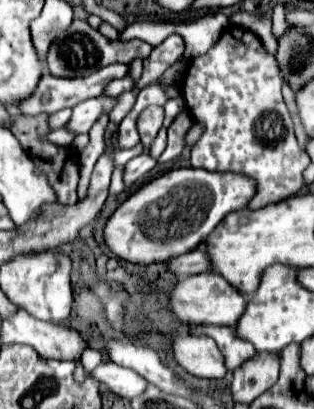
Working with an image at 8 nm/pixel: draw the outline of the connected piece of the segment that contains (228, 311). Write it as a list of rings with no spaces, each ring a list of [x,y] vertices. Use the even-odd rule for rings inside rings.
[[[215,271],[183,277],[171,293],[171,311],[181,323],[215,323],[215,325],[235,325],[247,307],[247,299],[241,291],[231,287],[231,283]]]

